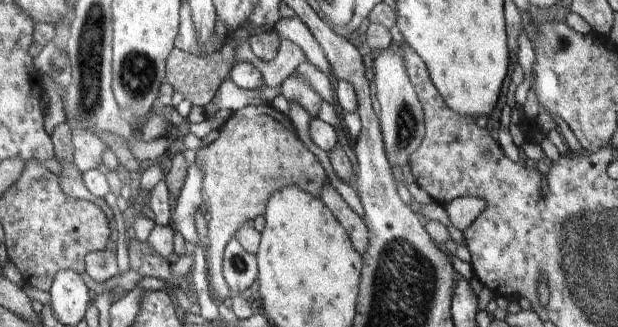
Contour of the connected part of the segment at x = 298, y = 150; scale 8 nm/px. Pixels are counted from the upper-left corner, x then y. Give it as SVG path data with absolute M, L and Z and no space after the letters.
M272 104L247 105L234 111L218 128L210 143L197 149L196 159L204 172L203 203L212 216L206 232L208 254L203 254L206 276L222 302L232 294L222 272L225 246L238 228L265 213L268 199L278 190L298 186L314 198L321 198L327 174L318 155L315 149L309 149L301 141L290 117L274 109Z

